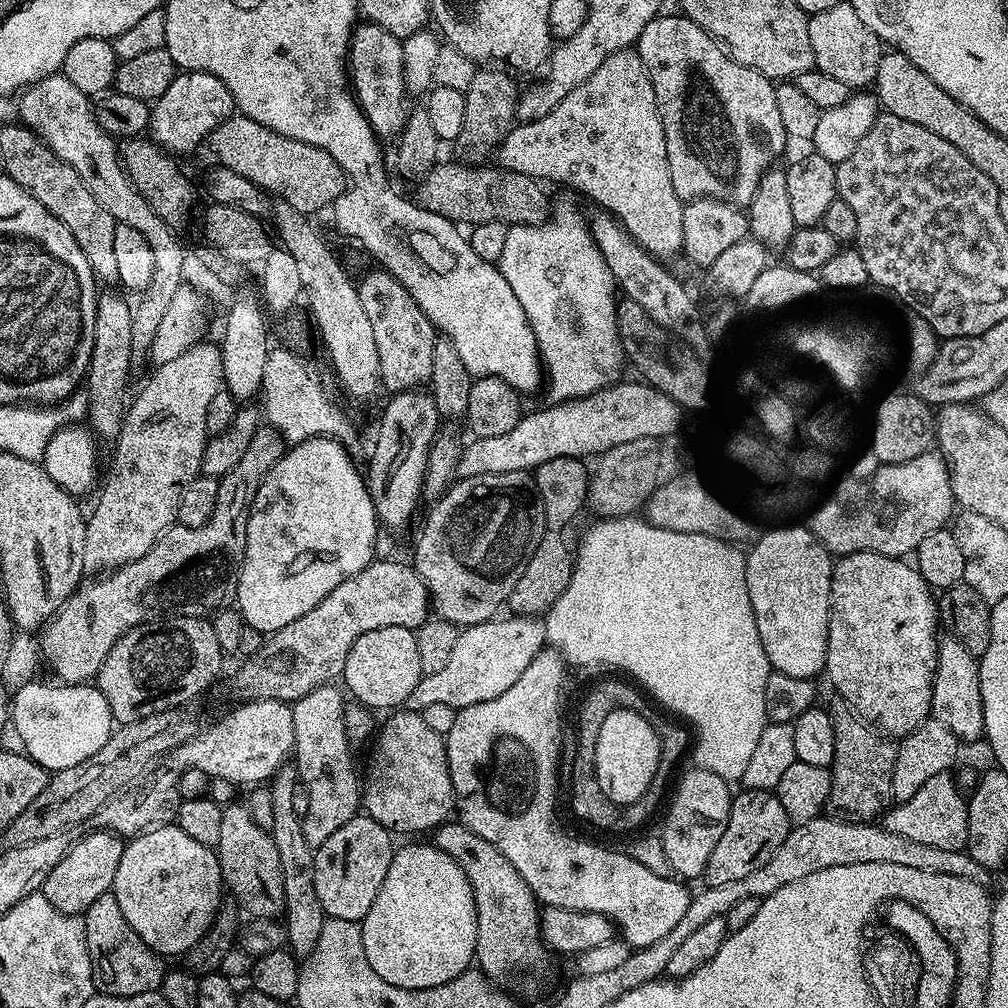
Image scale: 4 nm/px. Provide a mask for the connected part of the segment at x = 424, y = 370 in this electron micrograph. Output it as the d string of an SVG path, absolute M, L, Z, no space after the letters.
M377 271L368 272L358 280L358 289L361 306L374 330L374 345L377 347L380 367L379 383L384 388L388 387L389 393L395 394L423 385L429 379L431 354L438 331L398 278L388 271Z

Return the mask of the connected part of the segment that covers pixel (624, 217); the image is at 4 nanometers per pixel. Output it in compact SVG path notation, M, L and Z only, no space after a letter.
M621 50L610 54L590 78L583 80L558 101L546 115L520 122L502 141L503 167L521 172L541 182L561 180L580 192L585 192L603 211L620 221L636 241L657 258L672 256L683 249L682 214L684 204L670 182L666 162L666 142L656 108L654 86L646 74L639 51Z

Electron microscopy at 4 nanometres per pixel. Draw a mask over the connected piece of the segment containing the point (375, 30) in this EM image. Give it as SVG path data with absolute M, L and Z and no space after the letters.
M371 22L355 25L352 42L348 46L346 71L356 103L364 112L369 127L377 137L399 137L409 117L410 108L404 105L404 45L401 37L390 34L382 26Z

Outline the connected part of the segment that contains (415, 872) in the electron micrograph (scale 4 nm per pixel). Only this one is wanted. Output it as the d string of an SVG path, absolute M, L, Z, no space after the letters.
M430 842L393 851L390 870L359 926L374 974L399 988L442 986L469 968L476 955L476 903L470 882L462 866Z

